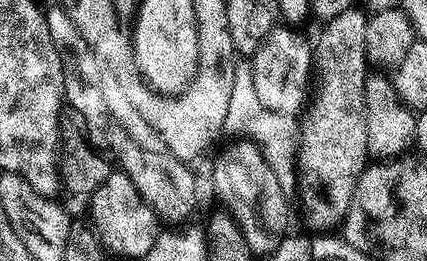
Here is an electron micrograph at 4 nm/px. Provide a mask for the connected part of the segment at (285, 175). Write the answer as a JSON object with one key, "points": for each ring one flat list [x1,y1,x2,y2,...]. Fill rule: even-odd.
{"points":[[239,58,234,65,232,94,229,99,228,115,225,116,223,132,236,139,249,139,258,145,266,156,266,162,271,167,276,179,279,180,280,189,291,196,297,188,297,170,294,167,294,137,292,129,290,133,290,121,287,114,272,111,265,108,256,95,255,84,252,80,253,62,247,58]]}

